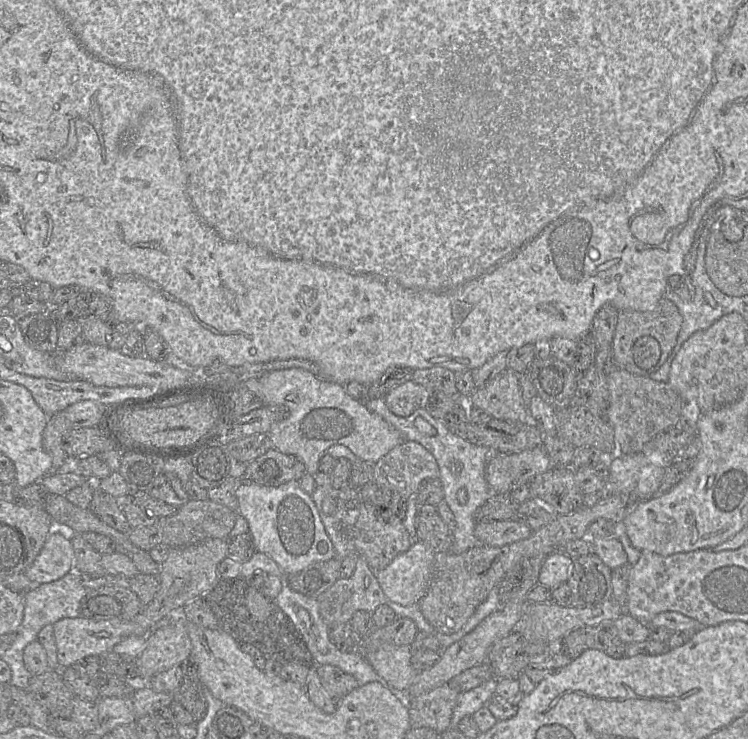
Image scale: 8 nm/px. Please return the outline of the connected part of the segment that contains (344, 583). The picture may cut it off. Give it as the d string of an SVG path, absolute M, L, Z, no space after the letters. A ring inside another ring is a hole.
M360 558L357 560L353 575L348 579L339 578L326 592L317 598L321 617L328 625L349 623L358 610L373 612L387 602L387 598L369 564Z

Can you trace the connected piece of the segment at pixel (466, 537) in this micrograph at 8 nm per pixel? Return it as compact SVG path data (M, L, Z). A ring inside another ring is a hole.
M385 398L369 399L366 402L369 411L380 415L386 422L401 433L404 441L415 441L425 447L436 459L440 470L440 481L444 489L444 501L452 510L456 524L453 529L454 541L449 553L461 554L479 545L474 530L477 524L475 513L492 495L486 482L486 464L492 451L484 446L472 444L451 433L445 424L445 419L433 418L426 409L418 409L410 416L402 417L392 413L386 405ZM418 417L428 421L437 430L434 436L427 436L415 426Z

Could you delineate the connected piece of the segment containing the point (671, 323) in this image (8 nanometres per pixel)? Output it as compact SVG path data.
M665 297L651 311L619 310L612 341L618 368L645 377L655 373L673 351L682 325L683 317L679 309Z

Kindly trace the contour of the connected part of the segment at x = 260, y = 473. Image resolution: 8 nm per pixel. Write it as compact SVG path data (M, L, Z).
M272 448L247 463L240 481L278 487L290 481L299 481L306 472L306 465L300 458Z

